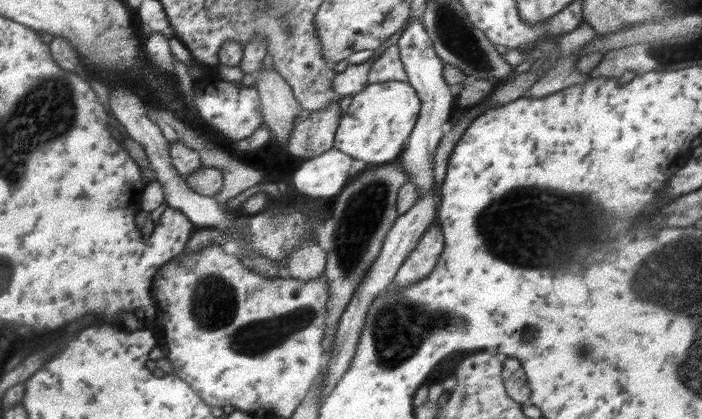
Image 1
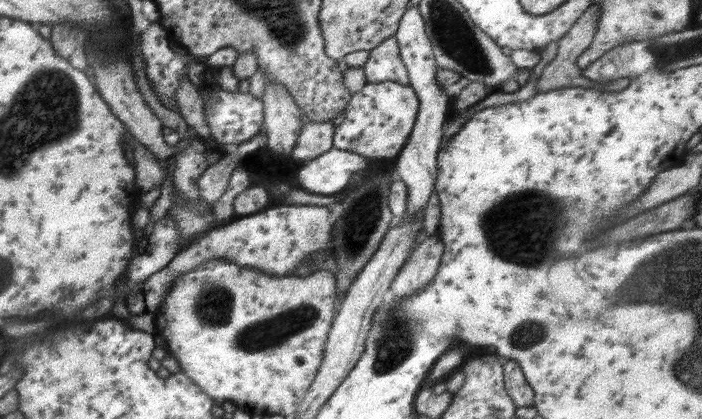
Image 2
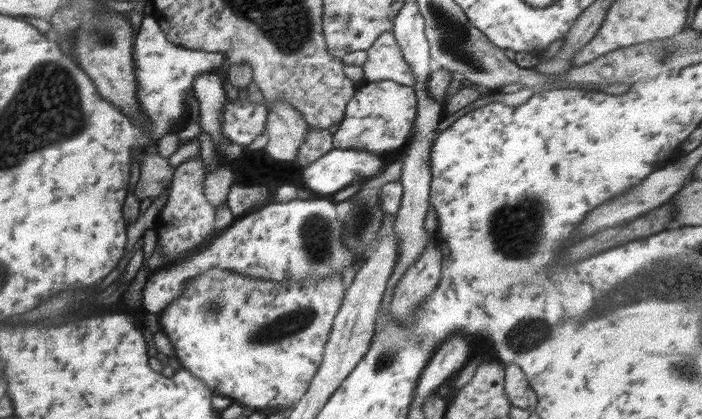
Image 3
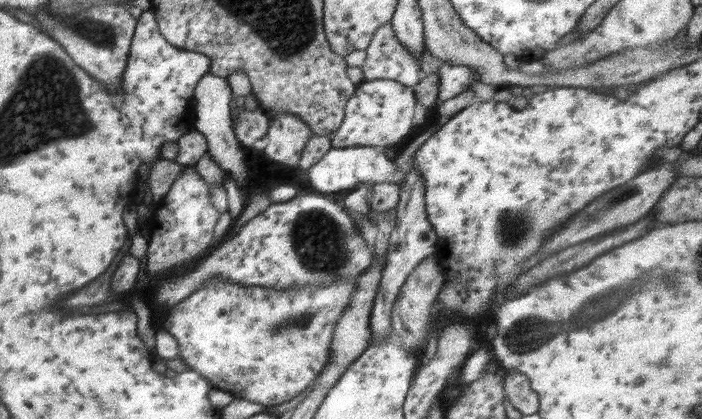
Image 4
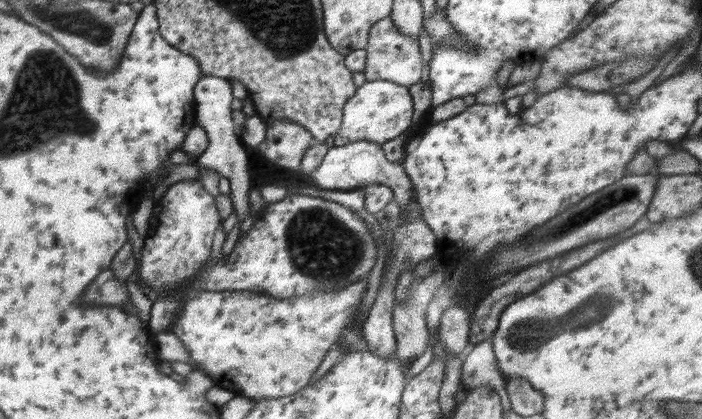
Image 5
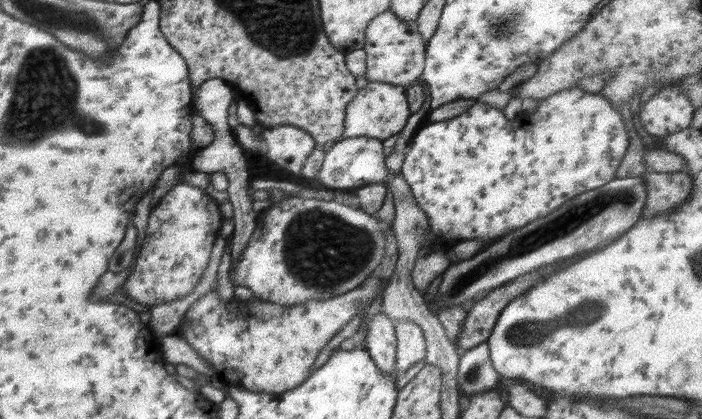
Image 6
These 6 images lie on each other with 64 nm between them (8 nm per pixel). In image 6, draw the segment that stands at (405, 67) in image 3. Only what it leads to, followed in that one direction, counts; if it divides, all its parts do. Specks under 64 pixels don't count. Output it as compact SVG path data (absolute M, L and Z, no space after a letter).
M388 7L375 16L366 27L363 49L366 57L365 77L368 81L388 82L408 86L422 72L425 63L425 44L414 23L400 20Z

